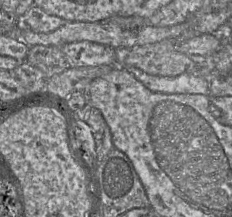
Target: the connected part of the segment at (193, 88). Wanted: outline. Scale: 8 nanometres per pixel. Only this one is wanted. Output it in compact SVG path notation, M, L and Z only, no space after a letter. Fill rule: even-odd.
M124 67L123 69L155 93L209 95L209 79L201 74L185 72L177 77L160 77L149 75L135 67Z

